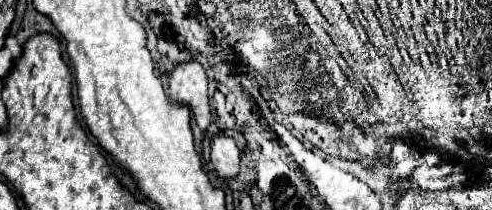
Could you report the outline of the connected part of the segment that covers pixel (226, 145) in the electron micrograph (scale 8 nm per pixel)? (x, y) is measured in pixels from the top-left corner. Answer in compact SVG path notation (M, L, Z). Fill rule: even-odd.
M217 135L211 143L211 163L215 167L217 179L229 181L239 173L239 157L241 151L237 149L235 141L225 135Z

